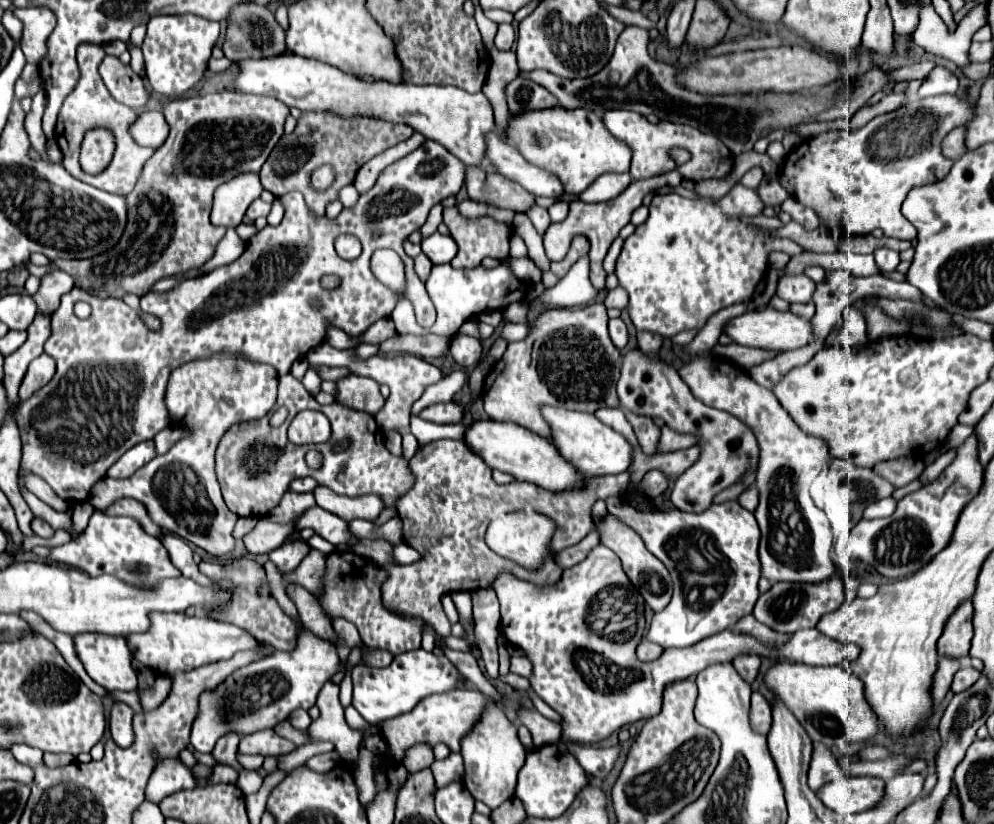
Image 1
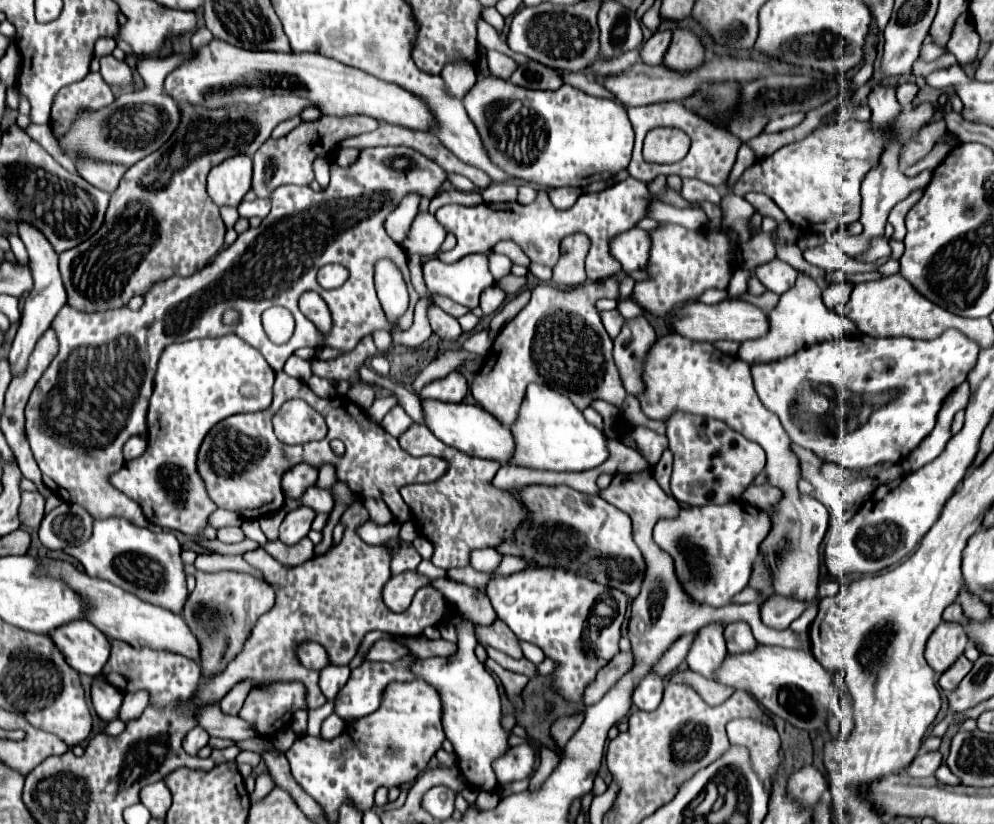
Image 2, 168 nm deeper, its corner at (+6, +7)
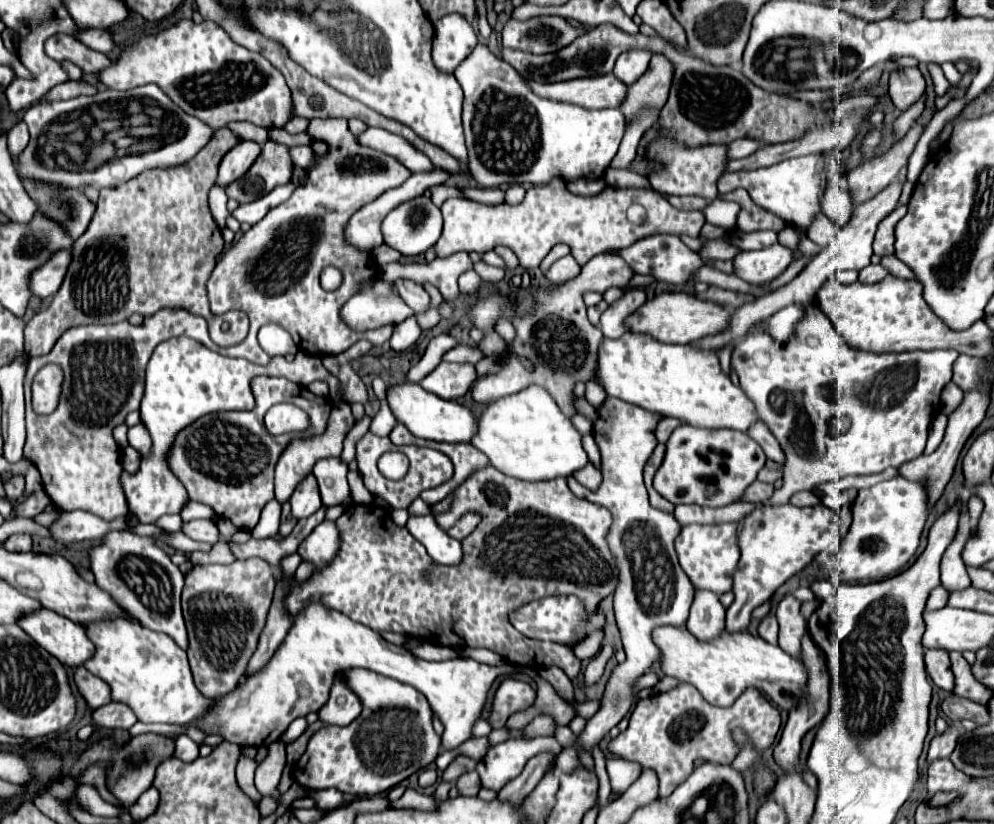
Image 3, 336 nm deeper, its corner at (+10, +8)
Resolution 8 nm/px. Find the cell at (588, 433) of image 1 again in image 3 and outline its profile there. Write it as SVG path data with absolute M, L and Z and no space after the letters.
M538 385L486 405L478 417L478 431L470 443L488 457L492 467L522 481L568 477L588 463L580 433L570 419L560 413L554 399L544 389L538 389Z

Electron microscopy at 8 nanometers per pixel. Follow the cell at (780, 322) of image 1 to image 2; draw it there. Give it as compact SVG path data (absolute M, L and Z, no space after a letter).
M724 300L714 306L706 306L702 302L694 302L690 306L682 306L678 314L672 318L672 326L678 334L694 338L694 340L704 340L704 342L716 342L716 340L756 340L768 334L770 330L770 320L764 310L758 306L746 302L746 300Z

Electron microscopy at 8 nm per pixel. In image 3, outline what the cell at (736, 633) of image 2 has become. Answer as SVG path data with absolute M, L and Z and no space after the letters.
M790 503L758 505L744 515L738 531L740 561L736 565L732 583L732 593L736 599L726 611L726 629L744 631L750 623L750 613L754 607L766 603L782 583L810 565L820 551L828 549L838 539L838 515L822 503L812 507L796 507Z

